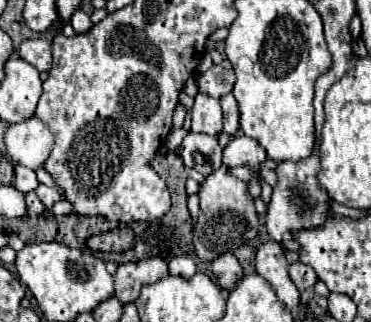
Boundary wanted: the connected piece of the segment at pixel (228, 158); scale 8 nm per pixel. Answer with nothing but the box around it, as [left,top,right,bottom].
[222,135,266,167]

